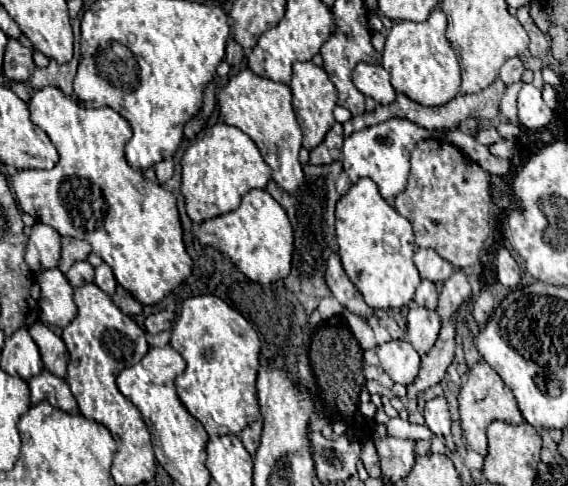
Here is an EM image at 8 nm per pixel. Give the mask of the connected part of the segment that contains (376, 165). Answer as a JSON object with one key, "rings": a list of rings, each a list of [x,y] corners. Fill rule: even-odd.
{"rings":[[[391,118],[383,124],[369,126],[361,132],[353,132],[345,138],[341,156],[343,156],[343,170],[349,174],[351,182],[357,182],[359,178],[371,178],[381,196],[395,198],[399,192],[403,192],[409,176],[409,154],[417,140],[433,138],[433,134],[425,128],[415,126],[413,122],[407,122],[403,118]]]}

